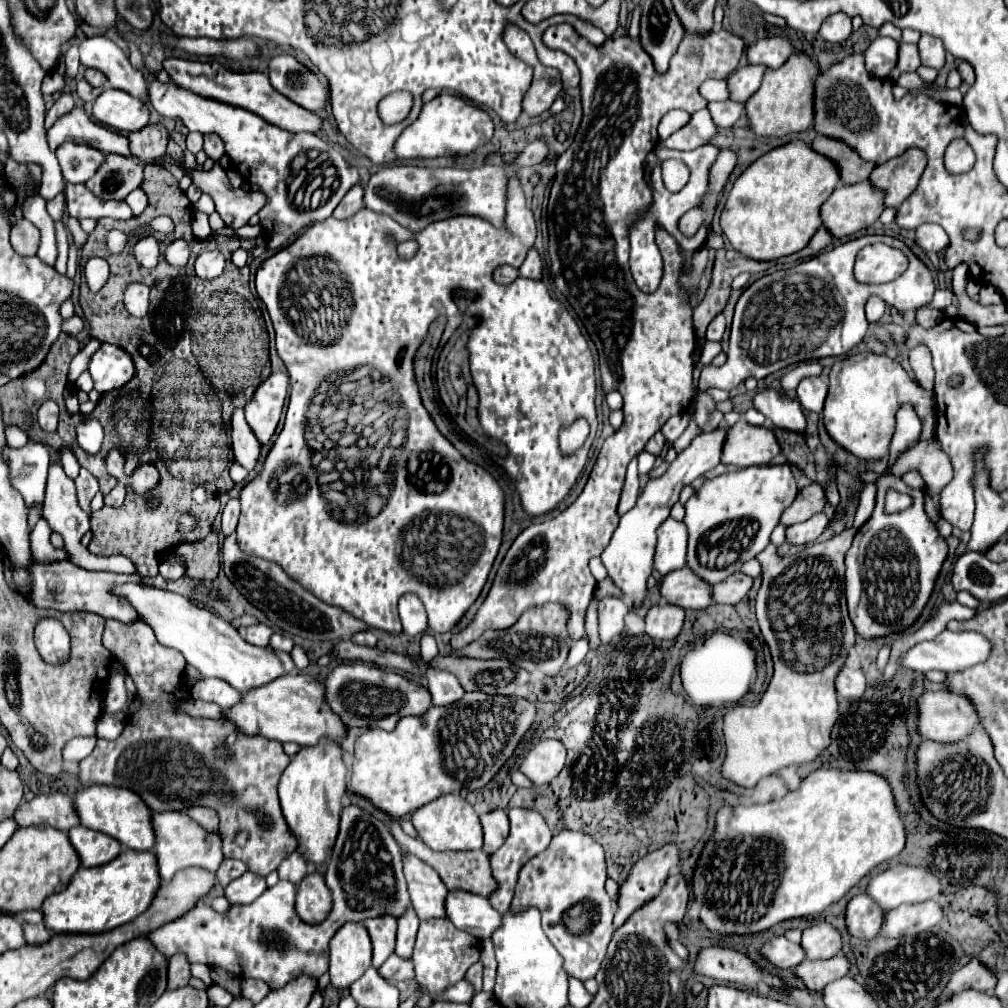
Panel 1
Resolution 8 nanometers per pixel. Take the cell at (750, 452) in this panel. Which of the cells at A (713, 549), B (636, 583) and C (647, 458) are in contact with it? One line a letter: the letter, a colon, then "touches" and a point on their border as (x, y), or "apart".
A: touches (752, 465)
B: touches (723, 444)
C: apart

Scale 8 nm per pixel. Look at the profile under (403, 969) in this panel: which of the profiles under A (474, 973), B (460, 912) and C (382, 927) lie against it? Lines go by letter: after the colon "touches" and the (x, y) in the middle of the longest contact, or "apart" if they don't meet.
A: apart
B: apart
C: touches (386, 960)

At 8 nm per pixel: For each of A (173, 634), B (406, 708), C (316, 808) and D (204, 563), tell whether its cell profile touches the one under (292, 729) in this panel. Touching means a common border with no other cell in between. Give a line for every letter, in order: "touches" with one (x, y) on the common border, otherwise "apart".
A: touches (268, 682)
B: touches (331, 709)
C: touches (319, 741)
D: apart

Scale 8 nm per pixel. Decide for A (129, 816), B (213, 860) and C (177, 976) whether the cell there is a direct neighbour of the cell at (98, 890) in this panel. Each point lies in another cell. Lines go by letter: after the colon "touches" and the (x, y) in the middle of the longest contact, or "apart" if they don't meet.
A: touches (137, 850)
B: touches (157, 866)
C: apart

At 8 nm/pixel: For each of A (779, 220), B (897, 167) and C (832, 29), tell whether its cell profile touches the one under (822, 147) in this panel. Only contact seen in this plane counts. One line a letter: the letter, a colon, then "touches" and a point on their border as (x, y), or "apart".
A: touches (829, 160)
B: touches (871, 171)
C: apart

